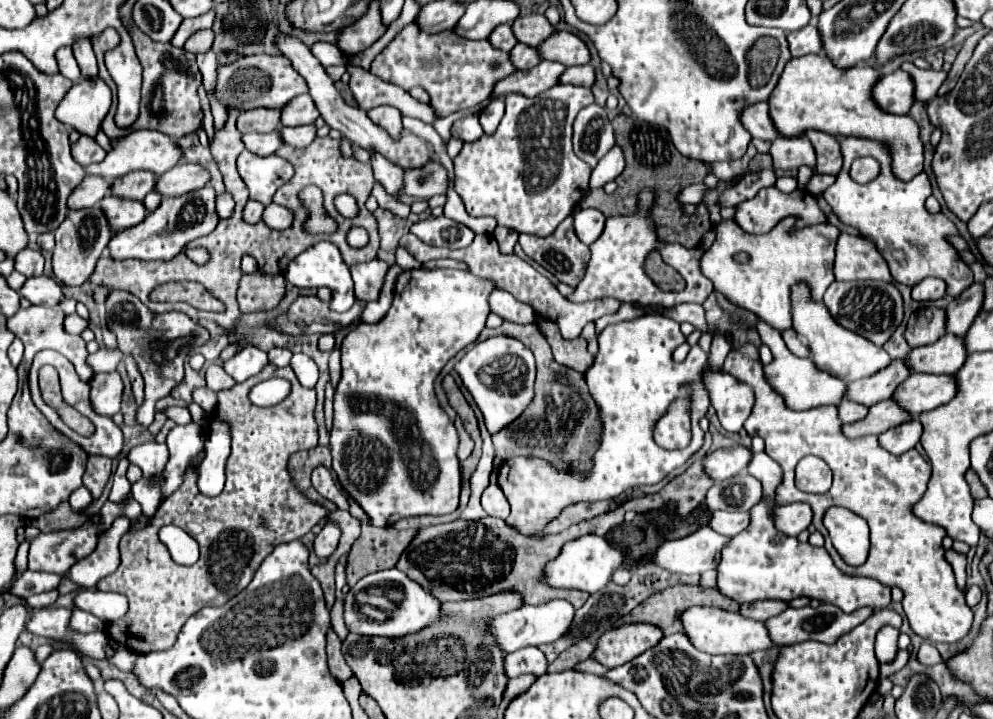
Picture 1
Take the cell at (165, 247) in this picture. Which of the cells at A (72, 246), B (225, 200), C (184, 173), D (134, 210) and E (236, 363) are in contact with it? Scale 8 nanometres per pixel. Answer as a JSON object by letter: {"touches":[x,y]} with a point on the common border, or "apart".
{"A":{"touches":[109,241]},"B":{"touches":[216,208]},"C":{"touches":[185,193]},"D":{"touches":[132,226]},"E":"apart"}

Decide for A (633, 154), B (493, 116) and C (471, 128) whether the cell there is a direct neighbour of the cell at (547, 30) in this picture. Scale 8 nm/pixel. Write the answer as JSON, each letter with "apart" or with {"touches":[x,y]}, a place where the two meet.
{"A":"apart","B":"apart","C":"apart"}

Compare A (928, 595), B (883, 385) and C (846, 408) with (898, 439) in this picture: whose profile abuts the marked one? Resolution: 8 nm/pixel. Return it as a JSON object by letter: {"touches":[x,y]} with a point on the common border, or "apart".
{"A":{"touches":[890,451]},"B":"apart","C":"apart"}

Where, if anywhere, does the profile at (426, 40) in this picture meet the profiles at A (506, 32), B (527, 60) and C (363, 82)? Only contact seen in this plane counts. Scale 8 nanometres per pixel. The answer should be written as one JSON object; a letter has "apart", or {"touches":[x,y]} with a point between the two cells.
{"A":{"touches":[497,47]},"B":{"touches":[511,62]},"C":{"touches":[387,81]}}

